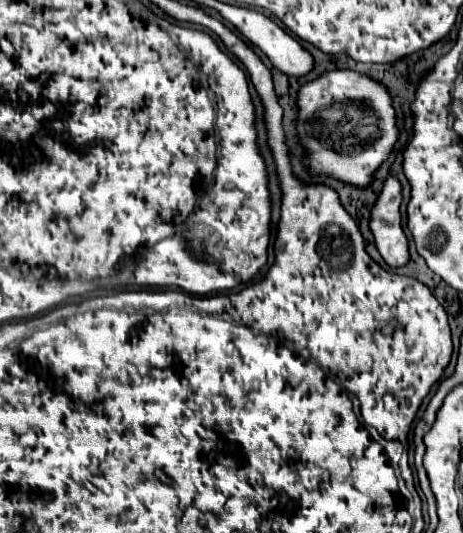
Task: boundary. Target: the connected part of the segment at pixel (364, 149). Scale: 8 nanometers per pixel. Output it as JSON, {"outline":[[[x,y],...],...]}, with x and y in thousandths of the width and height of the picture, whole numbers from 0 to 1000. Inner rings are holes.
{"outline":[[[756,129],[713,133],[648,167],[644,201],[644,250],[648,268],[661,276],[670,325],[708,325],[773,351],[799,347],[803,325],[860,261],[847,182],[834,163]]]}

